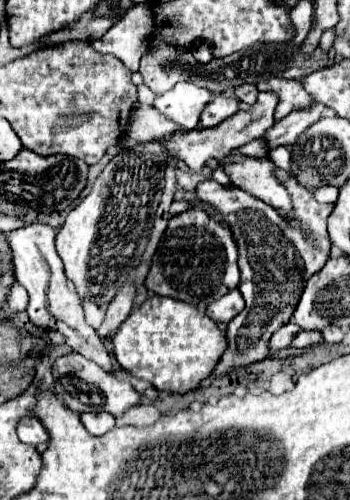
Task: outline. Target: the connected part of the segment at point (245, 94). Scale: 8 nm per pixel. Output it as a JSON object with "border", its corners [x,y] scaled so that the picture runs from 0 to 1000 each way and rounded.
{"border":[[[694,166],[694,170],[671,174],[671,190],[677,190],[689,202],[700,202],[700,206],[717,210],[717,206],[734,198],[740,182],[734,182],[734,174],[729,174],[723,166]]]}

